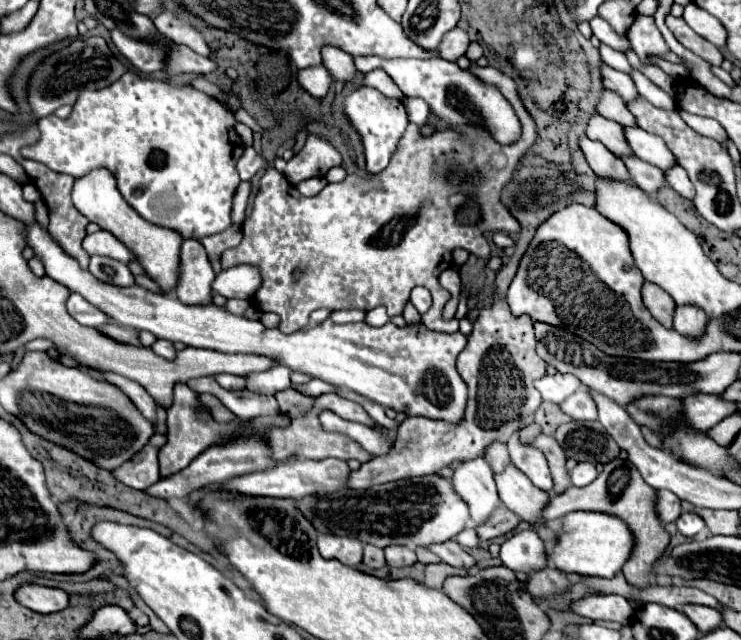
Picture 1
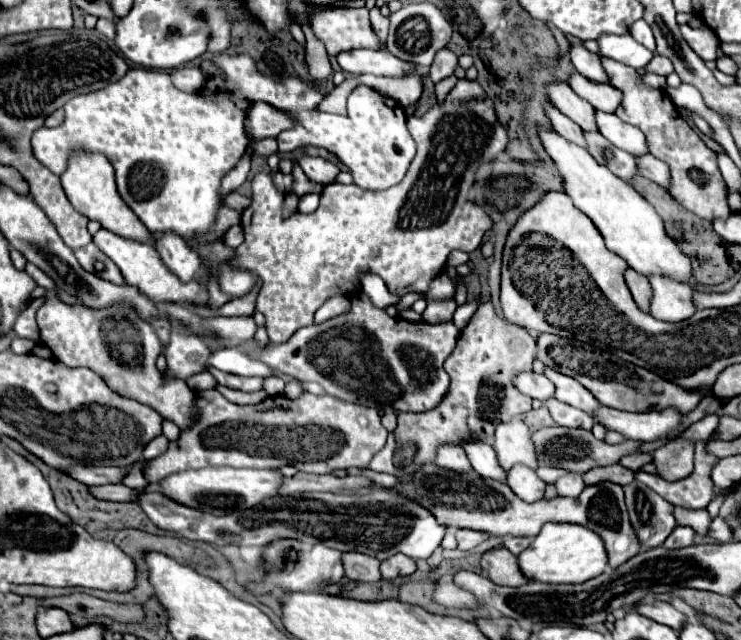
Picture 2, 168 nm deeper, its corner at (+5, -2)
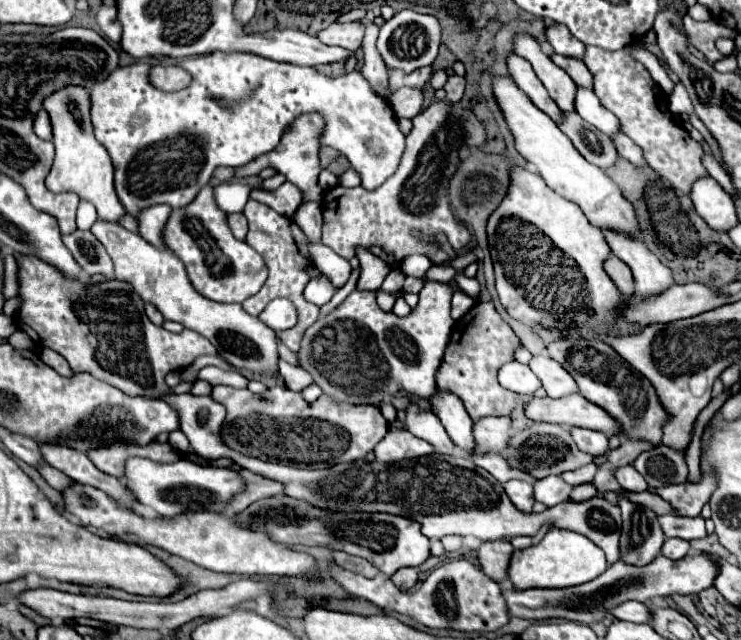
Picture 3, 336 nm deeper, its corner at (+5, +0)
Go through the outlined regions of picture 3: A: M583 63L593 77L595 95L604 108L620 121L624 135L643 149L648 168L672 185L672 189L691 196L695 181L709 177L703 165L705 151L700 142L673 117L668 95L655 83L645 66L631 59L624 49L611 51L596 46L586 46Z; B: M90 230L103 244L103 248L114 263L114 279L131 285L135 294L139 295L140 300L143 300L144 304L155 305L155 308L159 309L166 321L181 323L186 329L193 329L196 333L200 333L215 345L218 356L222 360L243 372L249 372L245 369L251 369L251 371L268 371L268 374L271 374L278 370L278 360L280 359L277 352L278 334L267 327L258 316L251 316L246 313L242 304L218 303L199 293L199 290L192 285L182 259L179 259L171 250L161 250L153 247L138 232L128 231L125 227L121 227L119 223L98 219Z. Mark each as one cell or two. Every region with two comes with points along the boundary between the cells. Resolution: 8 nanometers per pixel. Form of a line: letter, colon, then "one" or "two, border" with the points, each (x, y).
A: one
B: one

